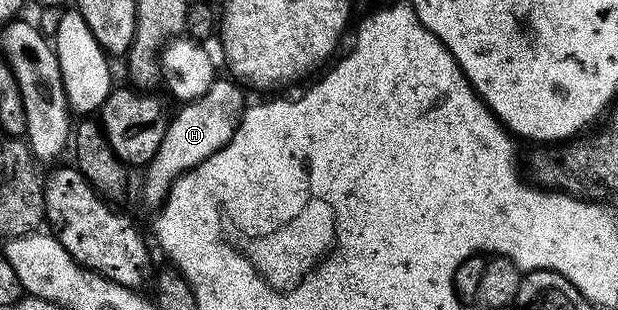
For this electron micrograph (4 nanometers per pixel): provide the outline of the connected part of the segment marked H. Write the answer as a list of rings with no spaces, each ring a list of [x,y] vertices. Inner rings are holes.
[[[218,76],[208,88],[204,96],[191,102],[179,105],[178,115],[175,113],[170,119],[168,128],[164,132],[164,140],[160,140],[160,148],[156,156],[144,167],[146,179],[142,182],[142,202],[146,206],[161,207],[166,201],[172,184],[181,174],[187,174],[202,162],[212,156],[212,152],[220,152],[228,140],[236,132],[242,119],[242,112],[246,109],[247,99],[242,99],[243,87],[226,76]]]

